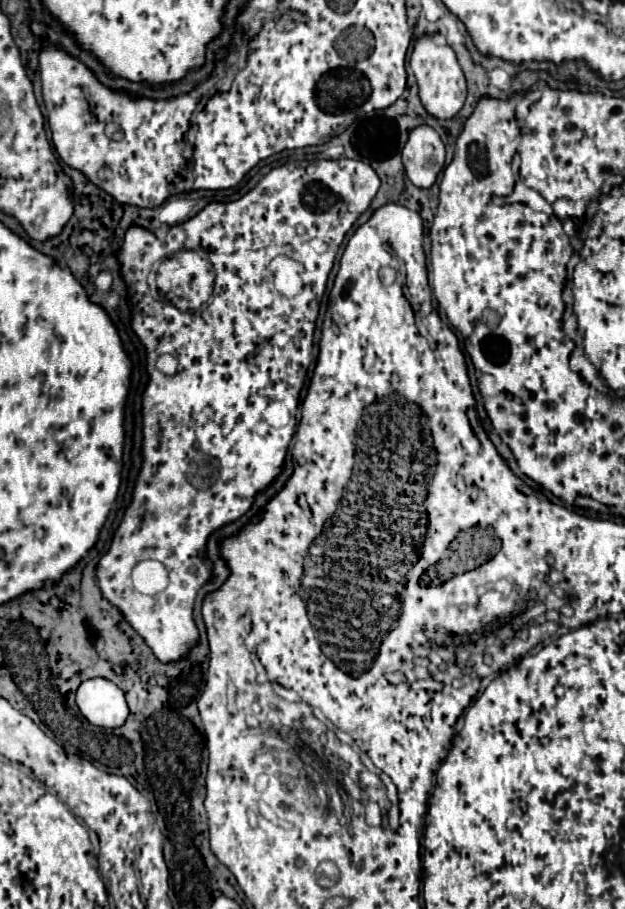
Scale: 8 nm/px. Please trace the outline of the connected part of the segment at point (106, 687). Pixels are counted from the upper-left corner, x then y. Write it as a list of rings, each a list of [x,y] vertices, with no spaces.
[[[89,678],[77,688],[77,706],[95,726],[119,728],[129,716],[123,690],[107,678]]]

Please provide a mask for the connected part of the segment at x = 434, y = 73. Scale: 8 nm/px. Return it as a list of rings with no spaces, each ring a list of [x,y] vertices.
[[[433,36],[417,38],[415,46],[413,46],[413,54],[411,54],[411,68],[413,68],[413,74],[417,78],[419,98],[425,106],[425,110],[437,120],[455,118],[457,112],[463,108],[465,98],[467,98],[465,76],[457,64],[455,52],[447,44],[443,44],[443,46],[435,44]]]

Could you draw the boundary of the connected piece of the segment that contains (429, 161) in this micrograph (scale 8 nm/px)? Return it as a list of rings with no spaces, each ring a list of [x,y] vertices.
[[[417,126],[411,130],[403,148],[403,164],[407,178],[417,188],[431,188],[445,168],[445,144],[431,126]]]

